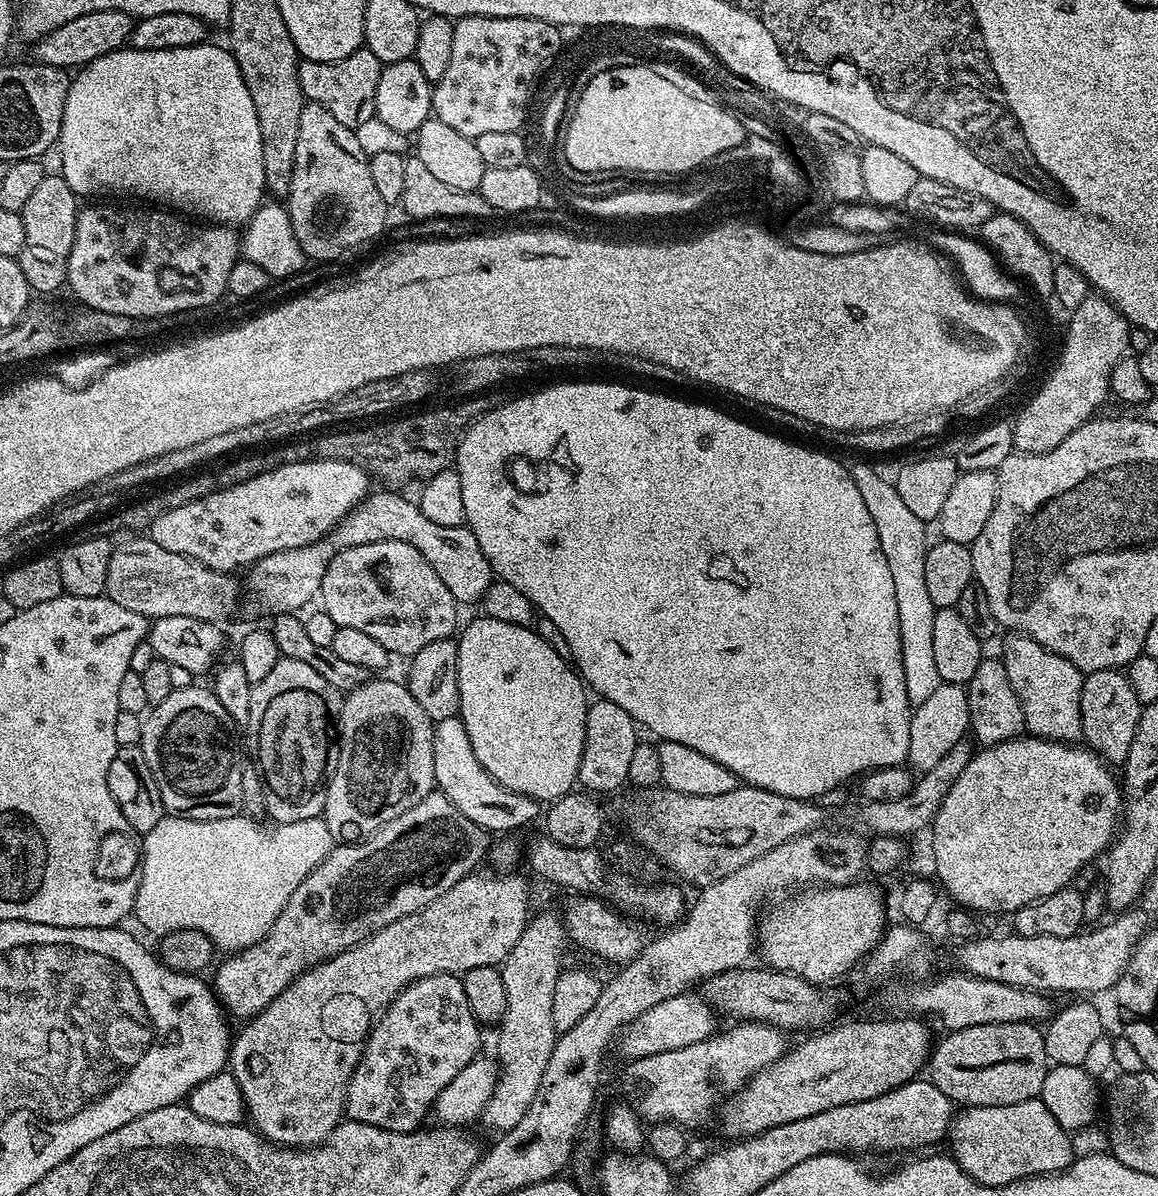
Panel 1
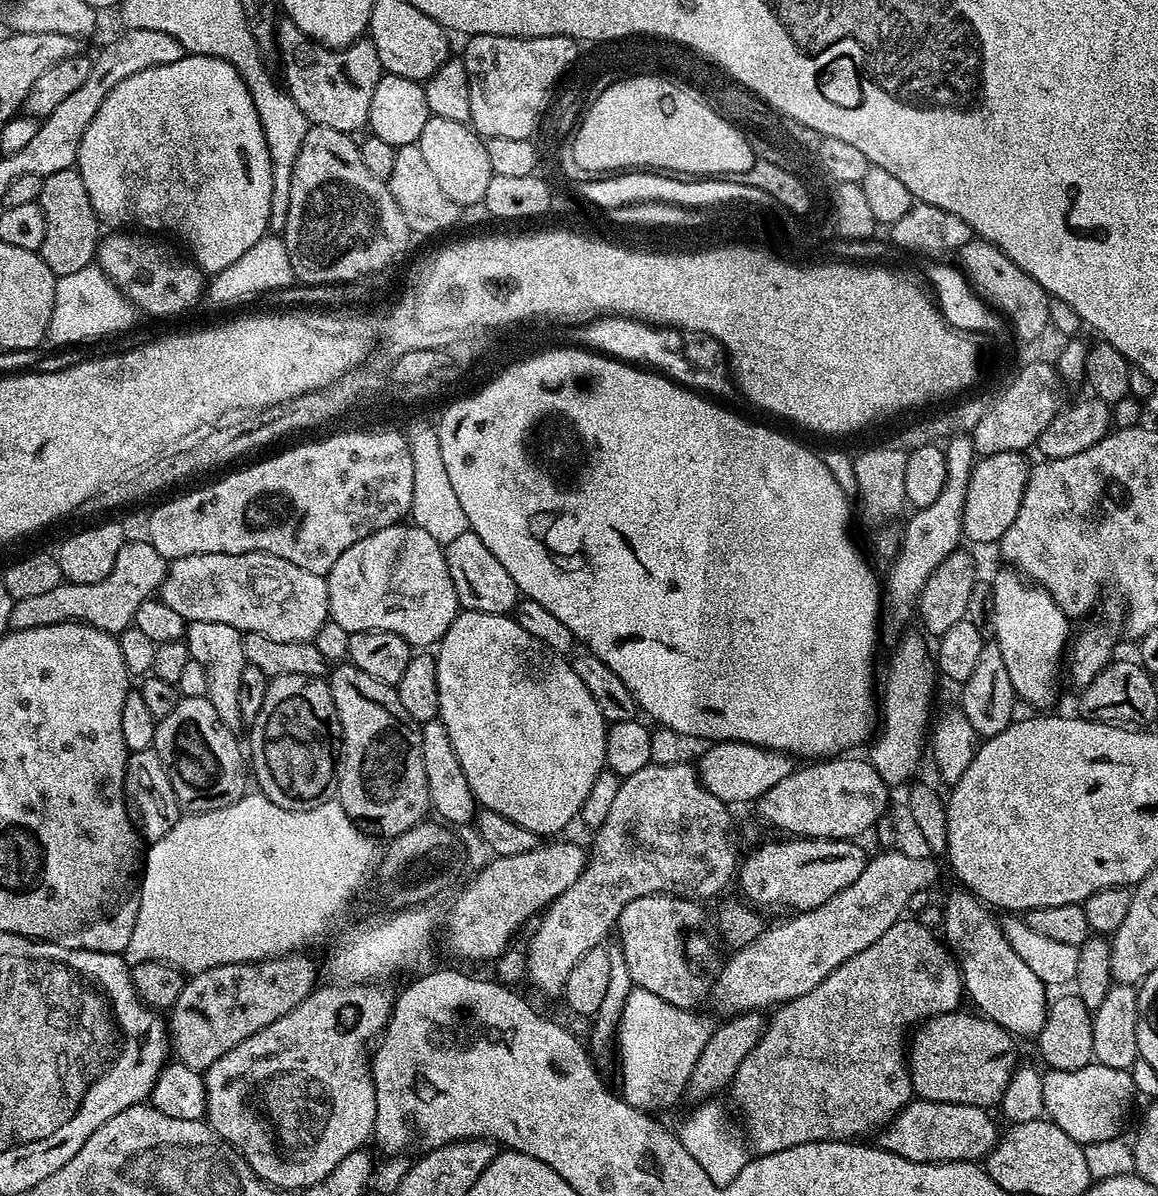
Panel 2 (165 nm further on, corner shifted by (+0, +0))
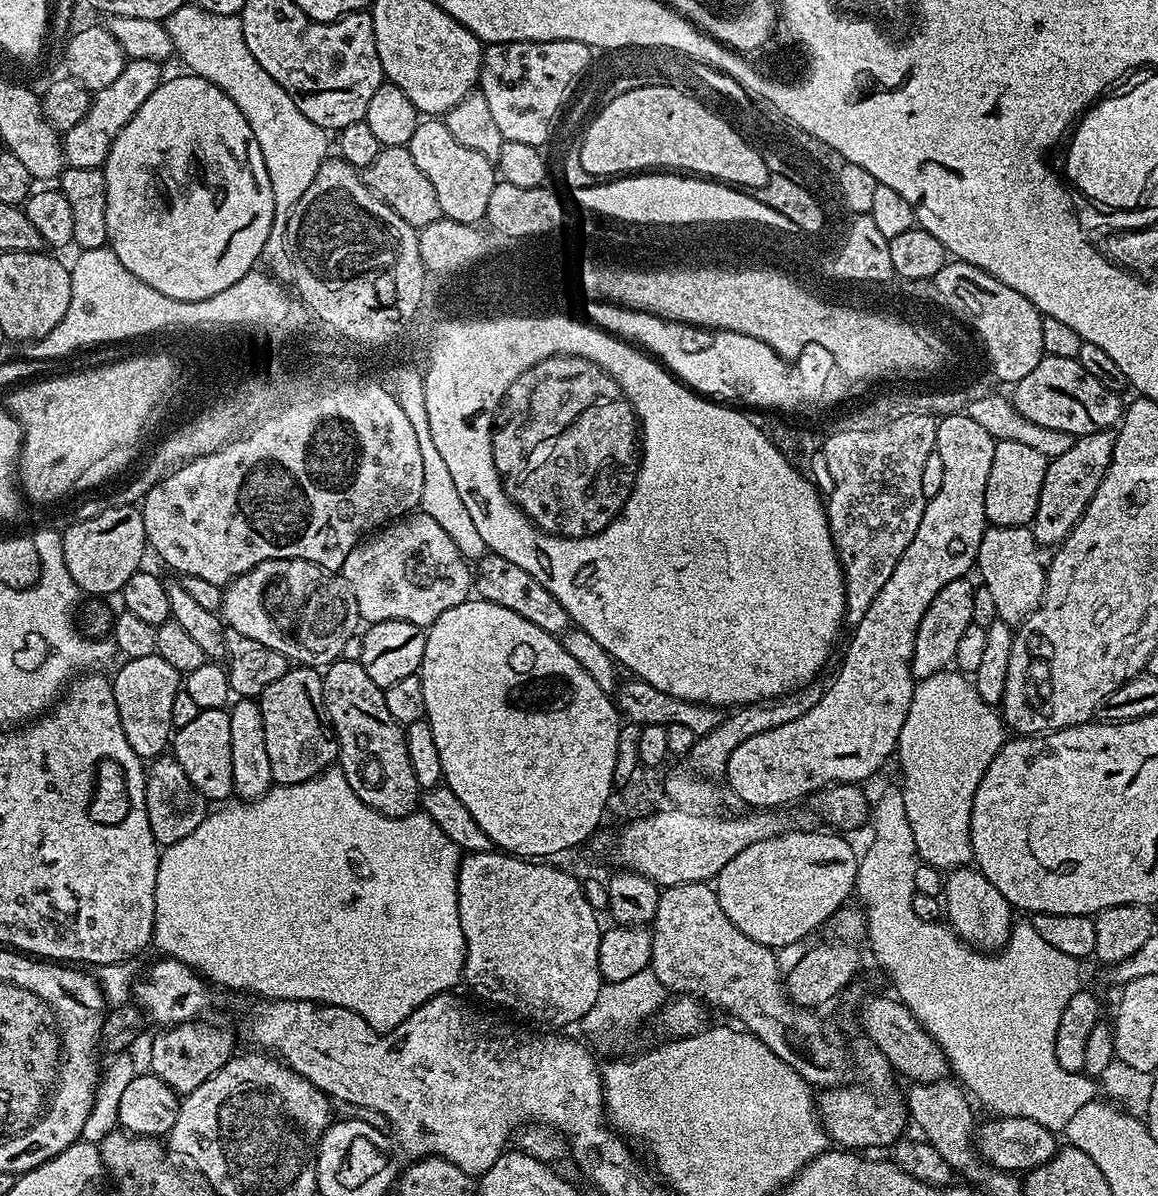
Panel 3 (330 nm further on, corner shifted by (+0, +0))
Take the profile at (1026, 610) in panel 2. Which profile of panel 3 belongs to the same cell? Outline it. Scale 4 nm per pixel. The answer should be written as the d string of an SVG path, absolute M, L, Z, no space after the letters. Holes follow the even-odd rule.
M988 526L982 534L982 546L978 546L975 567L980 568L982 586L990 590L994 597L994 606L998 606L998 617L1005 620L1007 624L1019 626L1039 606L1044 599L1044 577L1046 575L1046 564L1042 559L1036 557L1038 545L1031 527L1028 526Z

